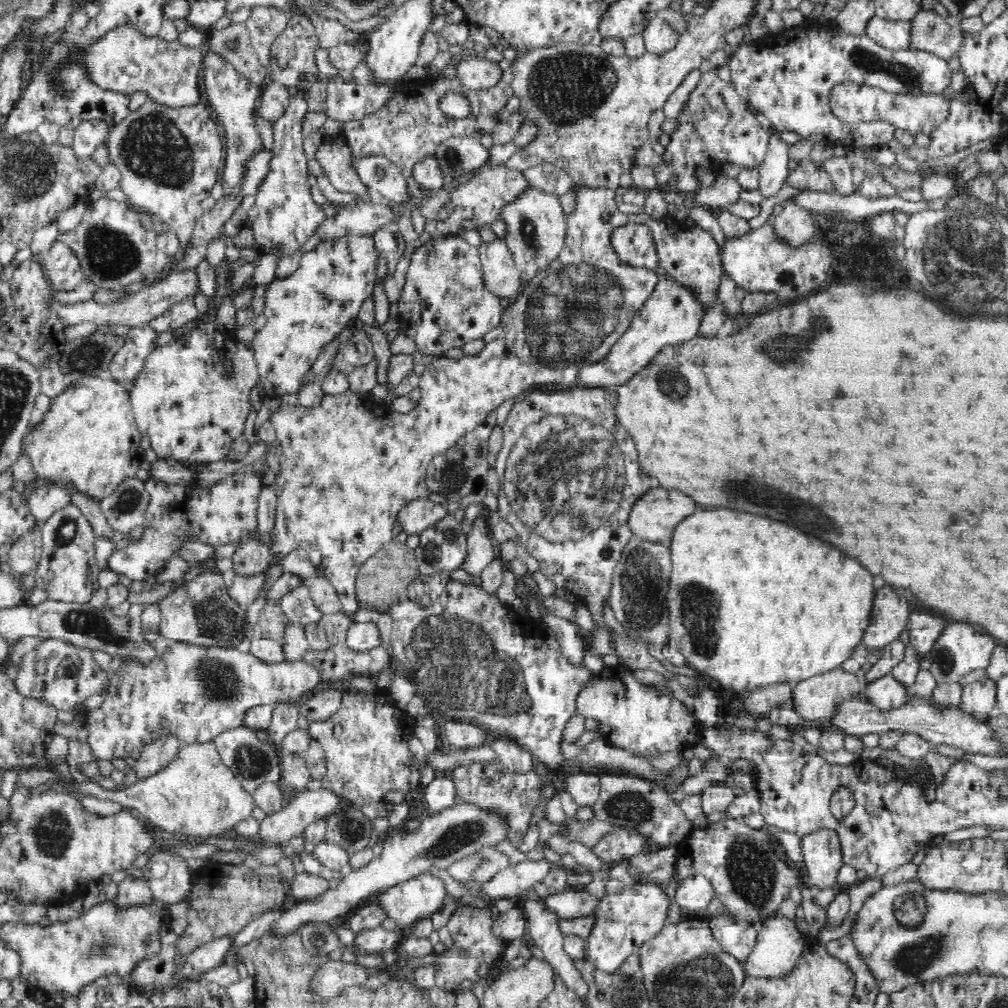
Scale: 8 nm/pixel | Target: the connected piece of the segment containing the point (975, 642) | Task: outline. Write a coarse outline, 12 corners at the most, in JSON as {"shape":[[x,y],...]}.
{"shape":[[948,624],[927,655],[937,683],[986,668],[997,640]]}

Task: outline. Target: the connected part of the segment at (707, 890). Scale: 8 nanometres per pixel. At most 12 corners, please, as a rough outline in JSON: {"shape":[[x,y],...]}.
{"shape":[[698,875],[679,882],[674,901],[705,919],[713,884]]}

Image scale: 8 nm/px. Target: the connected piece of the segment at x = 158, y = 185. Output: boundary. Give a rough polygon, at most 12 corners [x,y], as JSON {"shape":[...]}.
{"shape":[[152,99],[109,130],[127,202],[191,242],[224,166],[205,100]]}

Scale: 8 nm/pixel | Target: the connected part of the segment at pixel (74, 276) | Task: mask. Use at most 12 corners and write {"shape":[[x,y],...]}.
{"shape":[[56,240],[40,262],[52,290],[84,280],[79,258]]}

